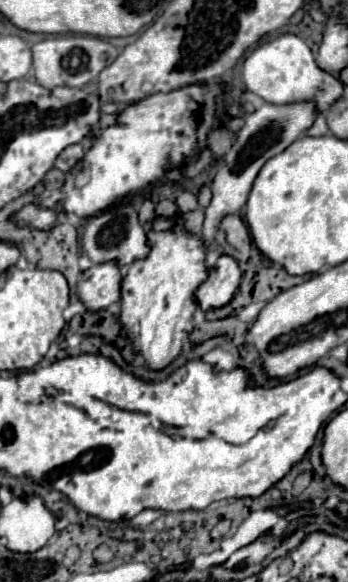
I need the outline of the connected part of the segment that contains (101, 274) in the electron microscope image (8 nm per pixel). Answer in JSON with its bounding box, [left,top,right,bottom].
[78,262,122,312]

